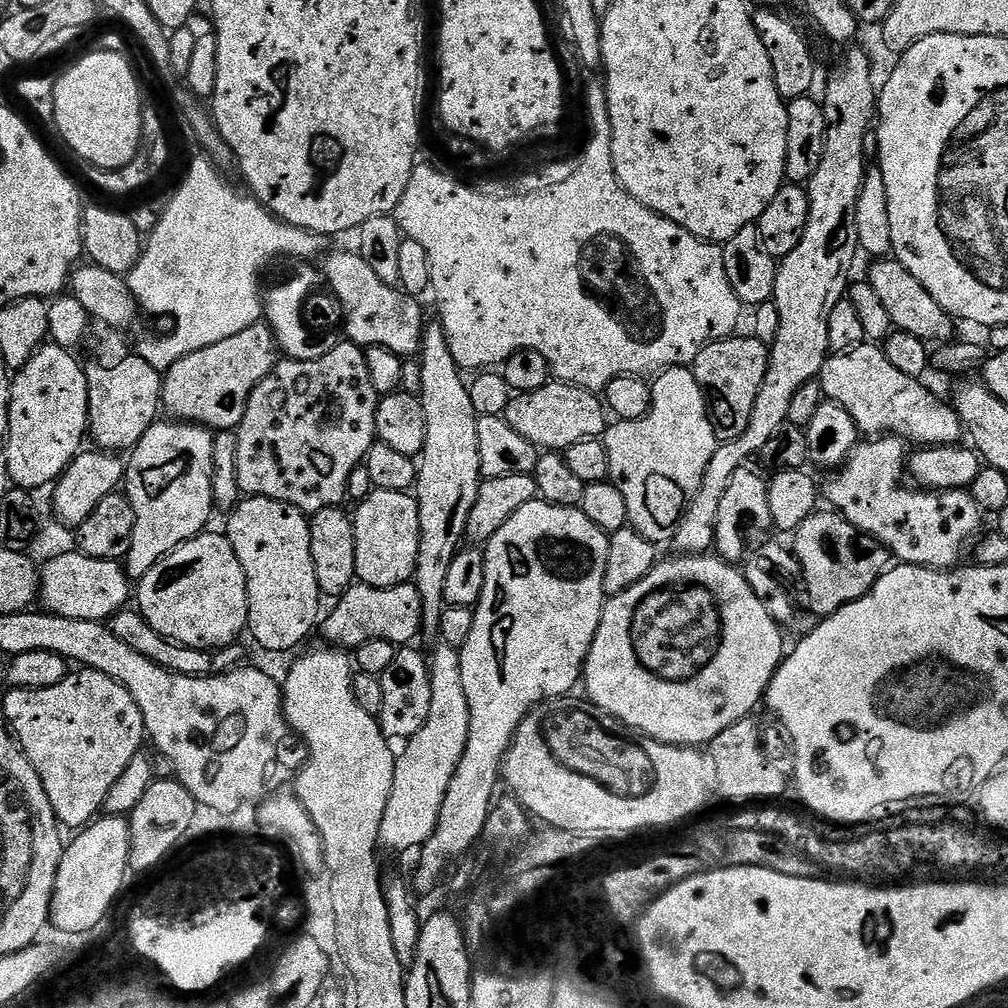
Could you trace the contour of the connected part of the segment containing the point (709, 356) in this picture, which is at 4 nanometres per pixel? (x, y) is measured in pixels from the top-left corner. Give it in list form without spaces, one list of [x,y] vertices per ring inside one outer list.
[[[733,334],[706,345],[696,355],[696,363],[691,365],[698,386],[708,400],[708,415],[721,441],[738,438],[738,434],[746,430],[746,422],[750,422],[750,414],[754,410],[754,398],[758,398],[762,378],[766,378],[768,369],[769,345],[756,339],[755,335],[740,335]]]

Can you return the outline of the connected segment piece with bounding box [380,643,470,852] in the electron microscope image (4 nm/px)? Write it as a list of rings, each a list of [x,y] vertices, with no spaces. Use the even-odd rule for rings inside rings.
[[[441,643],[440,648],[436,648],[430,652],[430,714],[426,718],[426,726],[422,726],[422,730],[418,730],[418,734],[414,734],[403,745],[404,753],[401,751],[396,758],[394,766],[394,786],[390,790],[390,798],[386,802],[386,814],[382,818],[382,826],[380,827],[380,843],[386,849],[392,852],[408,852],[419,850],[424,847],[424,843],[434,834],[434,826],[438,826],[438,814],[442,810],[442,798],[446,798],[446,790],[450,788],[450,778],[454,778],[454,770],[458,770],[458,762],[462,762],[462,754],[466,750],[466,742],[470,738],[470,702],[466,702],[466,689],[462,686],[462,666],[460,665],[460,649],[452,648],[449,644]]]

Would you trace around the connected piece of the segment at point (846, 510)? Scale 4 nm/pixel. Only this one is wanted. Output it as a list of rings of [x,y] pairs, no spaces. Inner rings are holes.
[[[878,436],[875,438],[864,438],[857,443],[853,448],[851,454],[848,455],[848,459],[840,465],[839,468],[829,471],[825,480],[822,480],[822,496],[829,500],[831,507],[835,511],[839,512],[841,516],[844,516],[855,528],[860,532],[865,532],[868,536],[872,536],[878,542],[882,542],[882,546],[886,546],[888,551],[892,553],[893,557],[899,563],[913,564],[914,566],[922,566],[923,568],[938,568],[941,570],[952,570],[961,563],[960,555],[964,552],[964,547],[968,543],[971,545],[973,541],[981,535],[982,529],[980,527],[984,524],[986,519],[985,513],[978,506],[978,502],[972,497],[971,491],[959,488],[958,490],[950,490],[949,492],[938,492],[935,490],[921,490],[919,487],[911,486],[907,488],[904,485],[904,476],[906,480],[906,449],[905,441],[901,440],[899,436]]]

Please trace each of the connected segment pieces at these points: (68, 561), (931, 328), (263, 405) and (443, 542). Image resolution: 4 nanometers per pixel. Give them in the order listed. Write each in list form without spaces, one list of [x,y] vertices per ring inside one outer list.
[[[75,550],[47,561],[39,573],[39,603],[56,616],[108,622],[127,605],[124,603],[128,600],[130,581],[125,565],[119,560],[90,558]]]
[[[880,258],[873,264],[876,265],[869,270],[866,283],[872,287],[874,294],[878,294],[882,306],[886,306],[893,325],[899,331],[914,334],[919,340],[925,342],[933,342],[932,340],[948,342],[953,339],[953,317],[944,312],[942,306],[938,306],[938,302],[934,302],[934,298],[930,298],[930,294],[922,286],[922,282],[918,282],[918,278],[914,278],[914,274],[910,274],[910,270],[906,270],[906,266],[902,266],[900,261],[895,258]]]
[[[337,342],[330,350],[330,354],[322,354],[322,358],[313,360],[281,359],[274,366],[274,370],[248,396],[246,410],[242,422],[234,429],[238,442],[238,486],[245,497],[261,496],[274,498],[278,502],[286,502],[305,514],[318,510],[334,508],[345,503],[347,497],[347,482],[350,481],[356,467],[363,465],[364,457],[368,455],[370,446],[377,439],[376,435],[376,405],[378,393],[374,390],[374,382],[370,382],[370,370],[366,370],[364,348],[351,342]]]
[[[432,322],[424,329],[424,343],[418,353],[422,370],[422,386],[418,393],[426,418],[426,442],[418,457],[414,495],[418,502],[420,541],[414,583],[422,598],[421,625],[439,629],[446,607],[446,578],[450,562],[454,562],[466,540],[470,510],[474,510],[482,483],[478,454],[478,419],[471,402],[469,385],[464,382],[462,369],[454,362],[446,342],[444,327]]]

